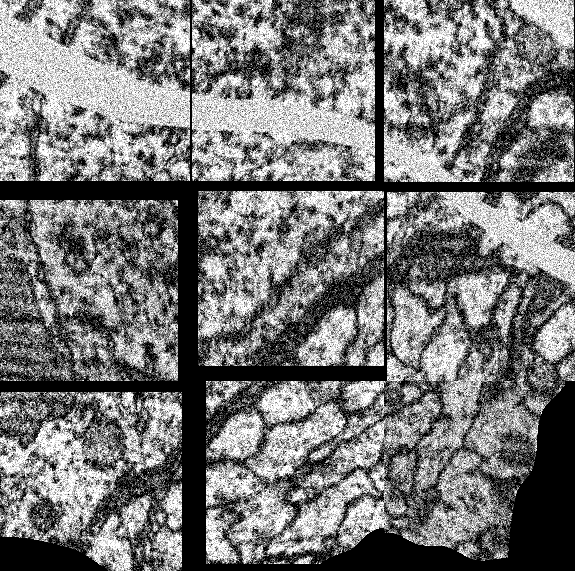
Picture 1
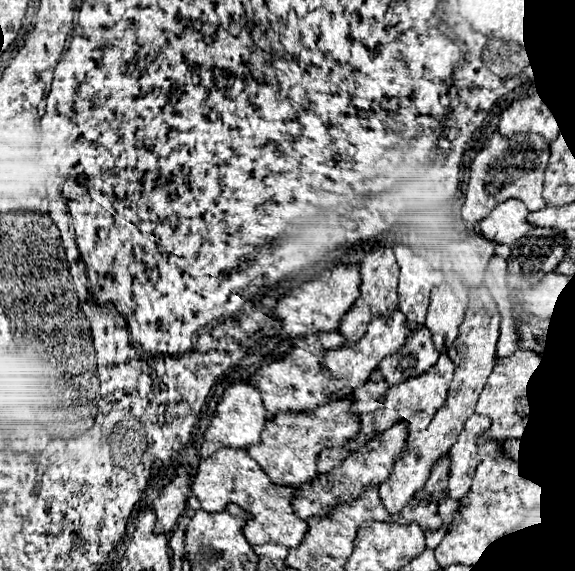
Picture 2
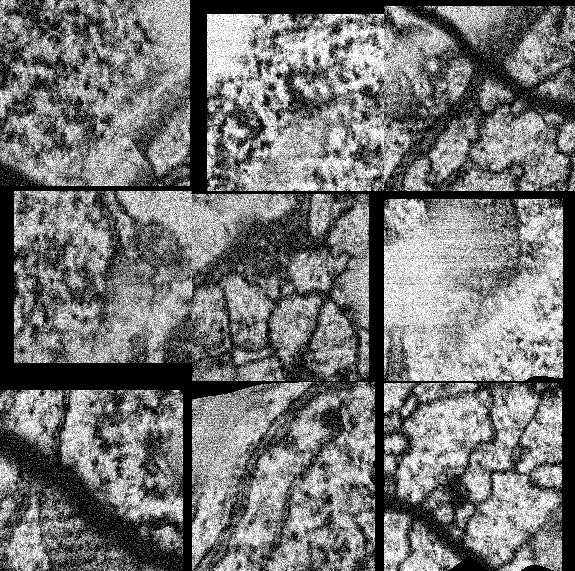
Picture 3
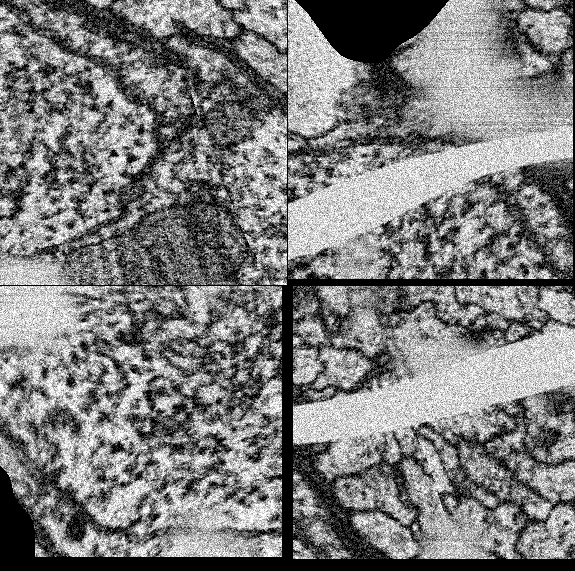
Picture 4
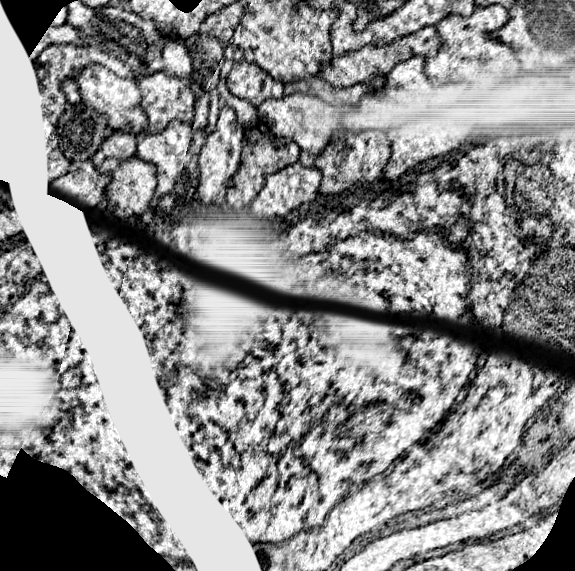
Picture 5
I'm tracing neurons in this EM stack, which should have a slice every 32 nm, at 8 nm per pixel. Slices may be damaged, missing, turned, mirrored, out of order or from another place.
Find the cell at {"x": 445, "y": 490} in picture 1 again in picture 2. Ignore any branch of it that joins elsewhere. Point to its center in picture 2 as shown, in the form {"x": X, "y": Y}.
{"x": 500, "y": 499}

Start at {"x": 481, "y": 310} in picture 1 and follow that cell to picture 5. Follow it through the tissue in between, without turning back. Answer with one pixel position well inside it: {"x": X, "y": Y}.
{"x": 131, "y": 187}

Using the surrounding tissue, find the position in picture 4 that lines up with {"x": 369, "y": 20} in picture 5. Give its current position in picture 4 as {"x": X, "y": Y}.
{"x": 523, "y": 455}

